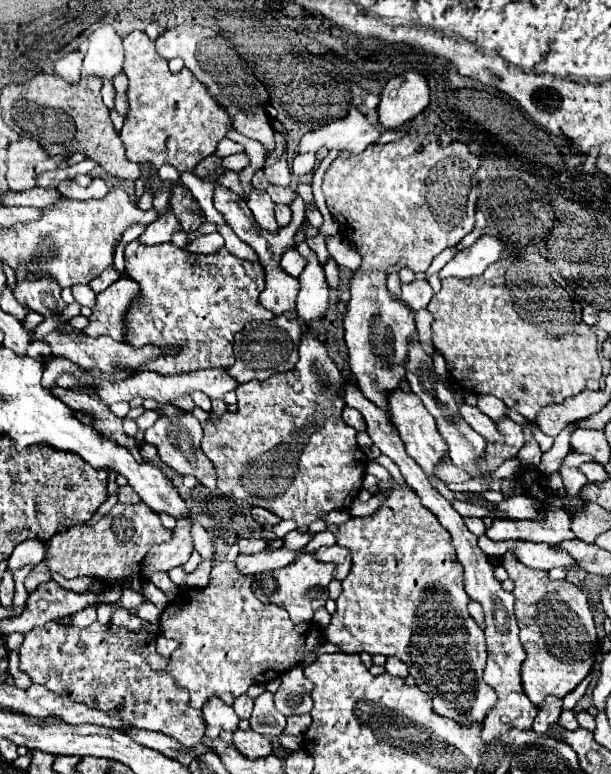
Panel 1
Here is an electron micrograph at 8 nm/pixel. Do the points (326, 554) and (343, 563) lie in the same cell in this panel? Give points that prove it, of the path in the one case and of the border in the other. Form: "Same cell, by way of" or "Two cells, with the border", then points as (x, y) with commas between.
Same cell, by way of (335, 556)

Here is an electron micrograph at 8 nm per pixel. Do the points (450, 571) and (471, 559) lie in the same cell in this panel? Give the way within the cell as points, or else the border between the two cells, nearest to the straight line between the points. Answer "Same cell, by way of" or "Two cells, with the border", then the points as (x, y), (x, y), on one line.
Two cells, with the border (451, 538), (456, 552), (456, 557), (458, 558), (459, 564), (462, 564), (463, 567), (463, 580), (466, 593), (468, 593), (469, 595), (469, 600)

